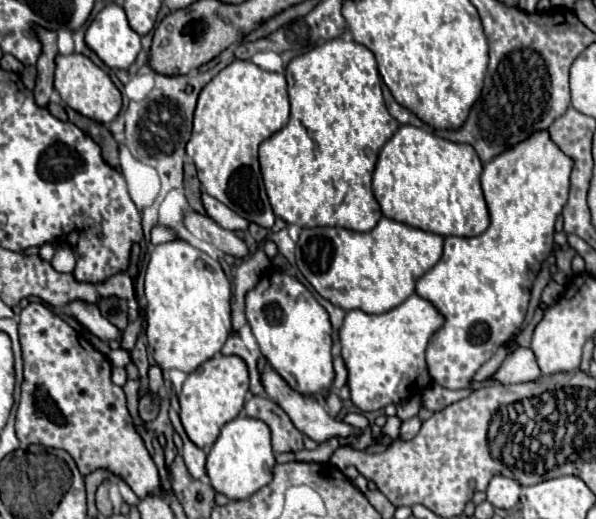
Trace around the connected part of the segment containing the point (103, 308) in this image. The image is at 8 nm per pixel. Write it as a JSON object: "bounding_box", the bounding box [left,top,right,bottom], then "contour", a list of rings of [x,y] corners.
{"bounding_box":[98,297,128,329],"contour":[[[102,297],[98,299],[98,309],[100,313],[110,319],[114,325],[118,325],[118,329],[126,329],[128,325],[128,319],[126,319],[126,313],[128,313],[128,305],[126,305],[126,299],[120,299],[120,297]]]}

